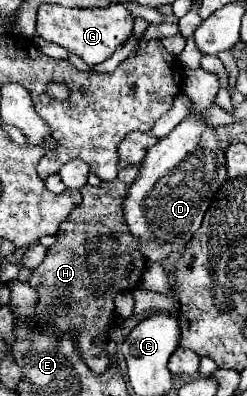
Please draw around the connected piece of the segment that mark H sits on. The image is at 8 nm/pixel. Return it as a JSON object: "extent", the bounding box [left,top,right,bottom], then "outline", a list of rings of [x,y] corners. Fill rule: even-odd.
{"extent":[30,165,146,373],"outline":[[[130,165],[120,169],[114,181],[102,181],[96,187],[84,185],[80,189],[80,205],[74,207],[68,219],[60,225],[56,243],[48,249],[46,259],[38,269],[34,269],[30,279],[30,285],[40,295],[36,317],[48,325],[54,325],[60,333],[72,329],[78,331],[80,339],[76,341],[76,347],[94,373],[106,371],[110,361],[92,341],[98,333],[108,333],[114,325],[114,297],[138,287],[146,269],[146,259],[138,251],[136,239],[128,233],[120,211],[120,203],[136,175],[138,167]]]}

